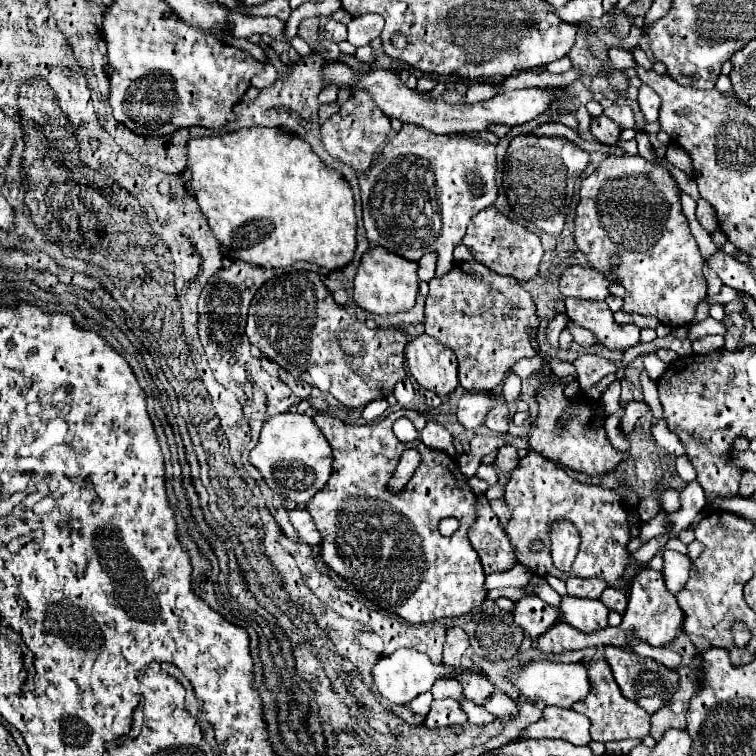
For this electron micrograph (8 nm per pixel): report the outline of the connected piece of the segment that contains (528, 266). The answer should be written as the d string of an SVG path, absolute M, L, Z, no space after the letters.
M489 206L471 218L471 222L467 226L467 234L463 236L461 242L473 252L473 256L479 264L487 266L489 270L493 270L497 274L511 276L519 282L533 280L537 274L537 266L543 258L543 246L541 246L539 236L535 232L519 226L505 214L501 214L495 206Z

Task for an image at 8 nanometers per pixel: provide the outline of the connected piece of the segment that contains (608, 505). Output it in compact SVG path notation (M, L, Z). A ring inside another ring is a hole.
M529 452L525 458L521 458L519 468L511 472L511 480L505 488L505 502L511 508L511 520L505 528L515 552L517 562L527 566L539 576L557 576L561 580L567 580L571 576L579 578L601 578L613 588L627 588L629 584L621 580L625 566L629 562L627 554L627 542L629 542L629 524L627 524L627 508L621 502L621 496L615 490L607 490L601 486L581 484L565 474L561 466L555 462L543 458L541 454ZM557 518L569 518L579 534L581 534L581 546L579 554L571 566L569 572L561 572L551 562L551 544L549 544L549 532L547 526L553 524ZM539 540L541 550L535 552L531 544Z

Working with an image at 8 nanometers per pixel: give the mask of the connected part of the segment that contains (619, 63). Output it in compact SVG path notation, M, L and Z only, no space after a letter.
M611 46L609 48L609 62L615 64L615 68L633 68L635 56L631 54L631 50L623 50L619 46Z

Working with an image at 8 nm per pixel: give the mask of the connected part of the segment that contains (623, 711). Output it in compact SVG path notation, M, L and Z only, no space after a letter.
M591 660L589 662L589 682L591 690L585 700L579 700L573 704L575 712L585 714L591 720L591 738L595 742L611 742L611 740L625 740L625 738L645 738L649 736L649 720L651 716L639 708L633 700L627 700L621 690L617 688L617 682L613 680L613 672L607 664L607 660Z

